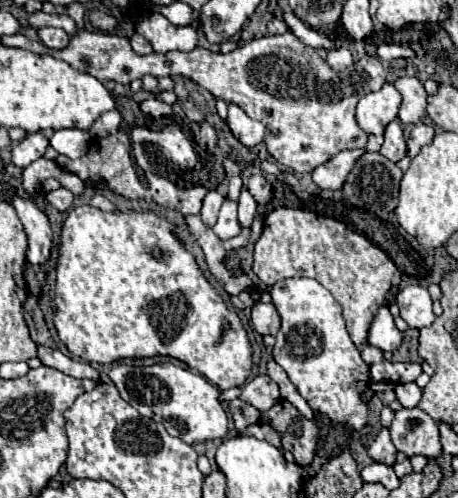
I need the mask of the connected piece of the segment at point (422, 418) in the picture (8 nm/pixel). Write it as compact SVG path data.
M404 408L396 412L390 438L398 452L412 456L424 456L428 460L438 460L442 456L438 424L420 408Z

